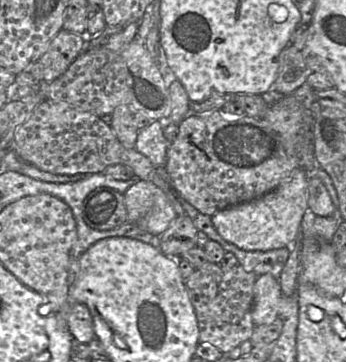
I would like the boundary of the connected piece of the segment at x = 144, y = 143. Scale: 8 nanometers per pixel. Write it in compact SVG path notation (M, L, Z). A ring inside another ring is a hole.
M155 120L149 126L140 129L135 148L154 165L164 167L170 142L163 134L163 122L162 120Z

